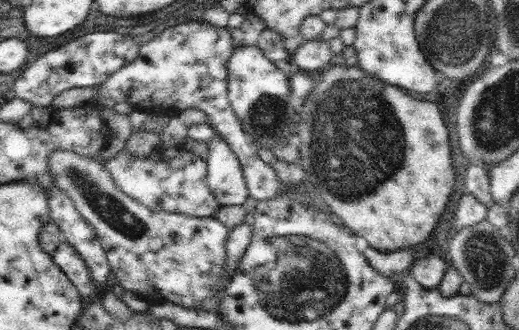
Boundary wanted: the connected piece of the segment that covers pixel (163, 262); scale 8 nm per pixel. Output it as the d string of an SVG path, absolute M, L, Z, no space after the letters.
M55 151L49 160L55 186L71 197L79 214L94 228L96 235L105 249L109 261L112 278L120 282L124 290L155 294L163 298L163 302L175 302L183 308L219 312L226 295L229 280L224 280L226 273L226 242L229 238L228 228L213 217L199 217L185 213L147 208L138 200L132 199L115 184L111 174L105 168L105 160L101 152L95 158L83 158L76 152Z

